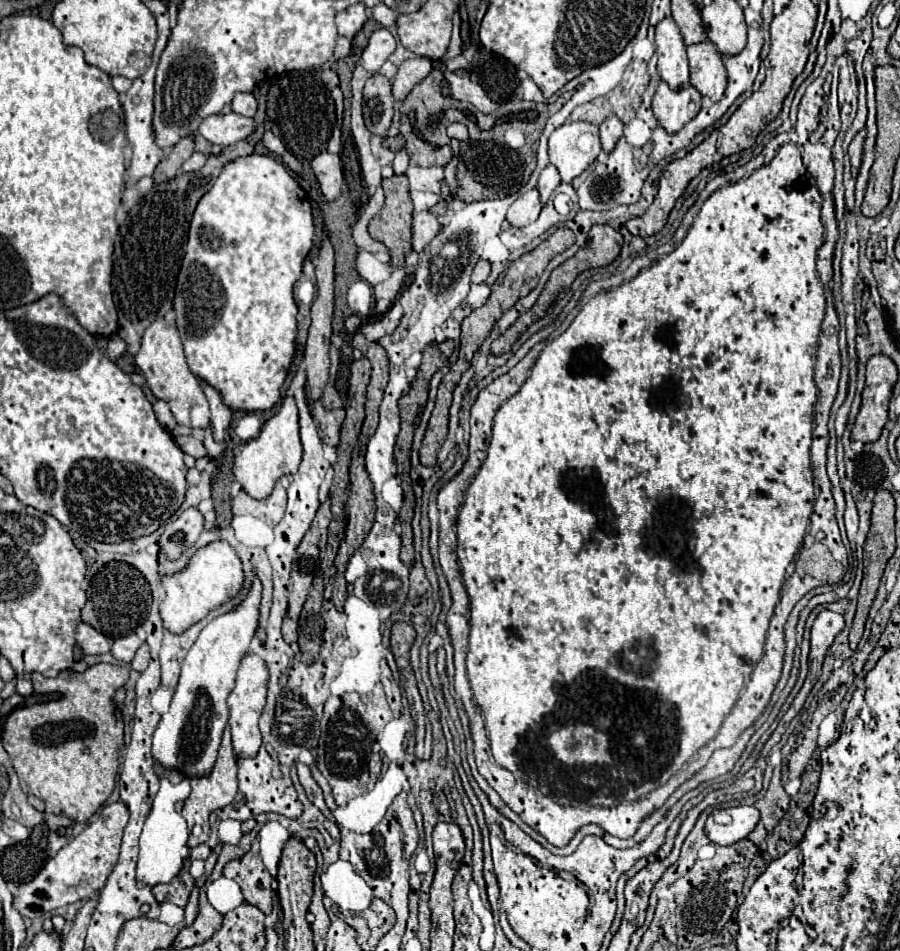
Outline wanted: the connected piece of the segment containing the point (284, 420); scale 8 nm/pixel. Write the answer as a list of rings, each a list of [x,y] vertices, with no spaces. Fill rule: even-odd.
[[[286,397],[282,401],[280,411],[264,423],[260,435],[256,439],[250,439],[242,449],[242,453],[236,457],[234,479],[242,485],[242,491],[246,491],[252,499],[264,501],[270,497],[280,477],[298,471],[300,459],[302,459],[302,443],[298,433],[298,409],[294,399]]]

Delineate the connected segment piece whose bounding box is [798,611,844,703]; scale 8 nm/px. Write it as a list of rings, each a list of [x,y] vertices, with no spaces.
[[[822,611],[818,613],[818,617],[814,619],[814,625],[812,625],[810,632],[810,673],[806,677],[806,683],[804,683],[804,689],[798,693],[798,699],[802,699],[802,703],[806,701],[814,681],[818,679],[820,675],[820,669],[822,669],[822,661],[824,661],[824,655],[828,651],[828,647],[832,645],[834,637],[844,629],[844,617],[840,613],[834,613],[834,611]]]

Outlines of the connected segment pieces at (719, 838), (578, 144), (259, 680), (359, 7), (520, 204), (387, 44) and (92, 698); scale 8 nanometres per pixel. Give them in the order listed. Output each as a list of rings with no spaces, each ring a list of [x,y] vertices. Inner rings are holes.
[[[752,805],[720,807],[708,815],[704,831],[714,845],[732,845],[744,839],[758,825],[758,819],[760,813]]]
[[[566,121],[548,139],[550,163],[558,169],[564,183],[572,183],[602,151],[598,127],[586,121]]]
[[[246,655],[242,659],[242,665],[236,675],[236,687],[228,697],[228,709],[230,709],[230,729],[232,729],[232,747],[236,759],[246,759],[246,757],[256,757],[260,745],[262,745],[262,735],[258,729],[258,719],[266,703],[266,681],[268,681],[268,669],[264,661],[258,655]]]
[[[356,3],[356,5],[350,5],[348,9],[344,9],[342,13],[336,15],[336,25],[338,25],[338,33],[348,37],[348,39],[354,39],[354,35],[362,29],[362,25],[366,23],[366,7],[362,3]]]
[[[532,189],[528,193],[524,193],[522,197],[518,197],[508,213],[506,213],[506,221],[512,225],[512,227],[526,227],[528,223],[536,221],[538,215],[540,215],[540,195],[538,195],[538,189]]]
[[[384,27],[376,29],[368,41],[368,47],[362,53],[362,67],[370,73],[376,73],[382,63],[394,53],[396,49],[396,39],[392,37],[392,33]]]
[[[104,663],[104,669],[88,667],[84,673],[78,675],[66,669],[54,679],[48,679],[40,673],[32,675],[32,685],[36,693],[60,693],[60,699],[14,709],[4,725],[2,745],[12,759],[22,791],[42,799],[46,805],[46,813],[64,815],[74,823],[88,823],[88,819],[98,813],[98,809],[110,797],[118,773],[118,755],[124,745],[124,717],[116,709],[114,693],[126,681],[128,669],[108,663]]]

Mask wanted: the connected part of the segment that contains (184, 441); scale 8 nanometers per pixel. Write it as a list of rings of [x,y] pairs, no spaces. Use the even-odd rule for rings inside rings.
[[[194,435],[178,437],[176,443],[178,443],[178,447],[180,447],[184,453],[188,453],[188,455],[192,455],[192,457],[196,457],[196,459],[207,456],[207,450],[206,447],[204,447],[204,443],[202,443],[202,439],[198,439],[198,437],[194,437]]]

